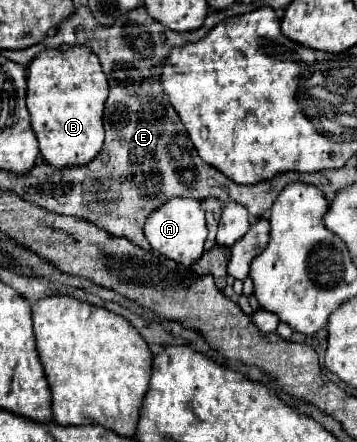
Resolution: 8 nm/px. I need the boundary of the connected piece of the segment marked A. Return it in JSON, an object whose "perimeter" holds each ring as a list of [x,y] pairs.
{"perimeter":[[[172,198],[170,202],[166,202],[166,206],[158,208],[154,214],[150,214],[150,218],[146,220],[146,226],[144,226],[144,234],[146,234],[146,240],[150,242],[152,250],[190,268],[194,262],[198,262],[202,258],[204,242],[208,236],[204,210],[198,200]]]}

